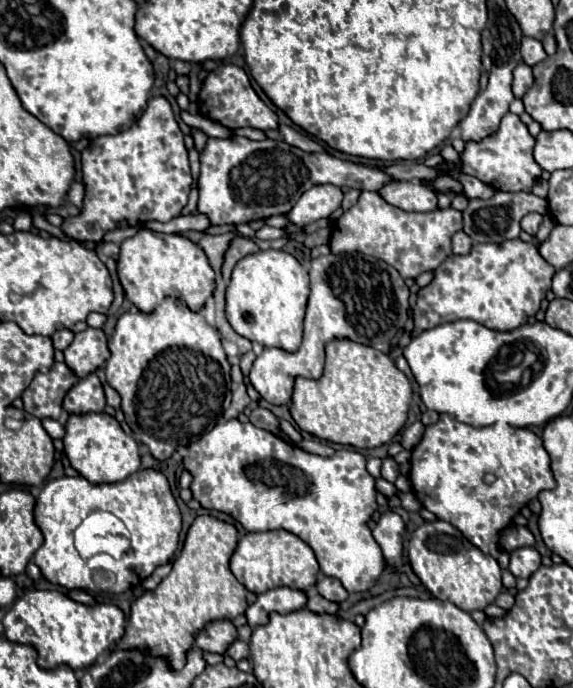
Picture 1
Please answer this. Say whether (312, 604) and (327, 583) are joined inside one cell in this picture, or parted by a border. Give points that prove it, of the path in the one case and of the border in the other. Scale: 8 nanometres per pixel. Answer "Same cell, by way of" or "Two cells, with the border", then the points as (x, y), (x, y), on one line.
Two cells, with the border (316, 588), (316, 590), (320, 593), (320, 596), (323, 596), (325, 599), (327, 599), (327, 601), (332, 601), (333, 603), (340, 604)

